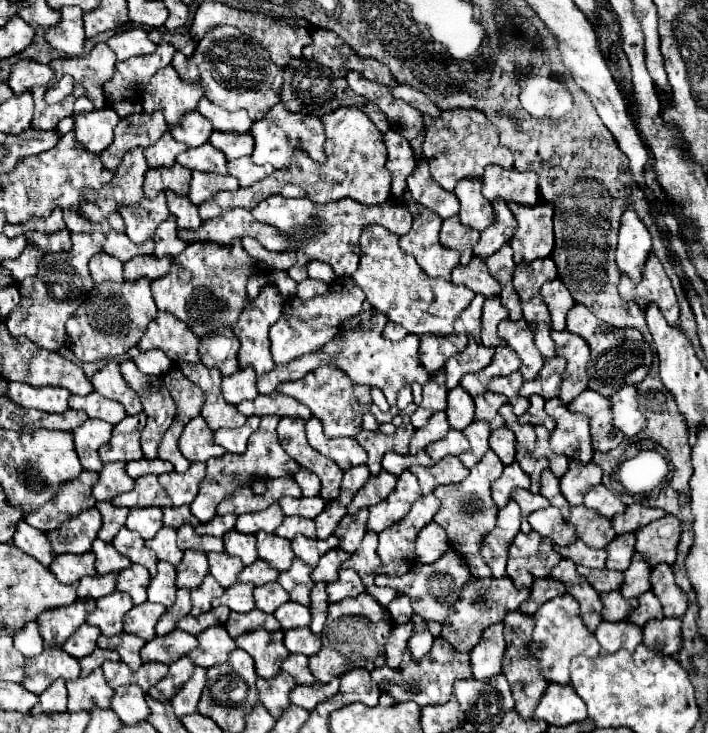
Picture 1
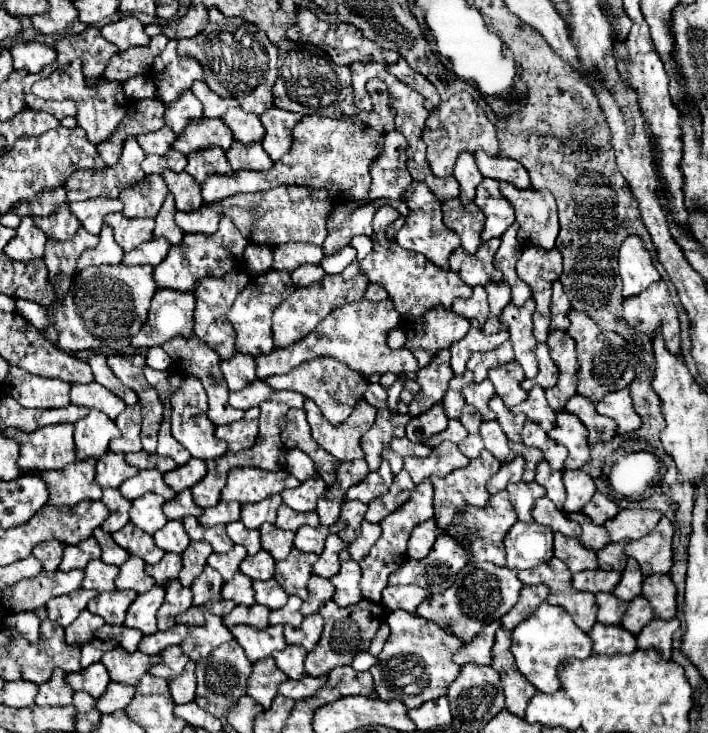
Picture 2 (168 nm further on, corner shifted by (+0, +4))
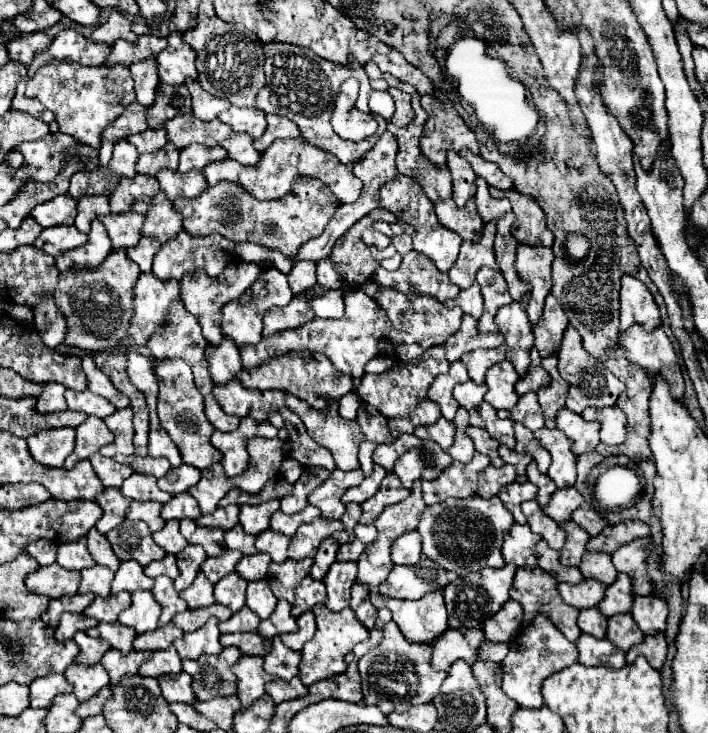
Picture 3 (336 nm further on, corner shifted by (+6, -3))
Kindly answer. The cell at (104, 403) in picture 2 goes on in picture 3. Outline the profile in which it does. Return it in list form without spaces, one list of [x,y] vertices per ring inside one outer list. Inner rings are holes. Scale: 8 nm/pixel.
[[[66,389],[66,403],[68,403],[70,411],[82,411],[86,415],[94,415],[100,419],[106,419],[108,415],[112,415],[116,411],[116,407],[110,401],[102,399],[100,395],[90,393],[88,389],[82,393]]]

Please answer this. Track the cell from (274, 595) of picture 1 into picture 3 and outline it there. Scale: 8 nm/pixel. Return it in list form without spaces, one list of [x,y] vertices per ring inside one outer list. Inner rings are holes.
[[[266,579],[260,581],[248,581],[246,589],[246,605],[260,617],[268,619],[276,607],[276,597],[272,595],[272,589],[268,587]]]

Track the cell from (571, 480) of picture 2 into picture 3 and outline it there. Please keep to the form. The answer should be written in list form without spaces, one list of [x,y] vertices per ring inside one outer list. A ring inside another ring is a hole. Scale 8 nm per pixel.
[[[568,487],[568,489],[558,489],[550,503],[544,507],[546,515],[550,515],[556,523],[564,523],[564,521],[570,521],[570,515],[572,511],[576,511],[580,505],[584,503],[584,497],[574,489],[574,487]]]

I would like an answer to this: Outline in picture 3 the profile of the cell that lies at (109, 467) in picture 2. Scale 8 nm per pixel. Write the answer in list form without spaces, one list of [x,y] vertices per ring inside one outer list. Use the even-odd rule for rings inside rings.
[[[94,453],[90,457],[90,463],[104,487],[122,487],[124,479],[128,479],[134,473],[126,463],[116,463],[114,459],[102,457],[100,453]]]

